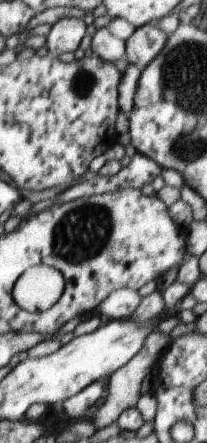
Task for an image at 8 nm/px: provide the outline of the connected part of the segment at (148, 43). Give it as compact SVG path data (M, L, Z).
M155 24L135 28L125 43L127 63L142 71L162 51L166 38L167 35Z

